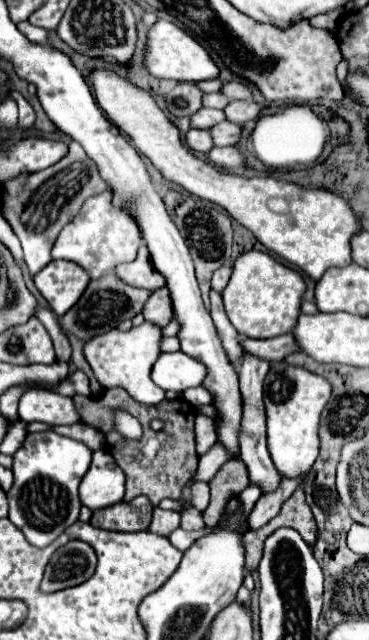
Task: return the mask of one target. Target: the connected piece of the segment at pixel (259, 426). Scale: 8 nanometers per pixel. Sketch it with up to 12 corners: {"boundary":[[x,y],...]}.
{"boundary":[[245,356],[241,460],[249,484],[275,492],[281,476],[267,450],[267,360]]}

